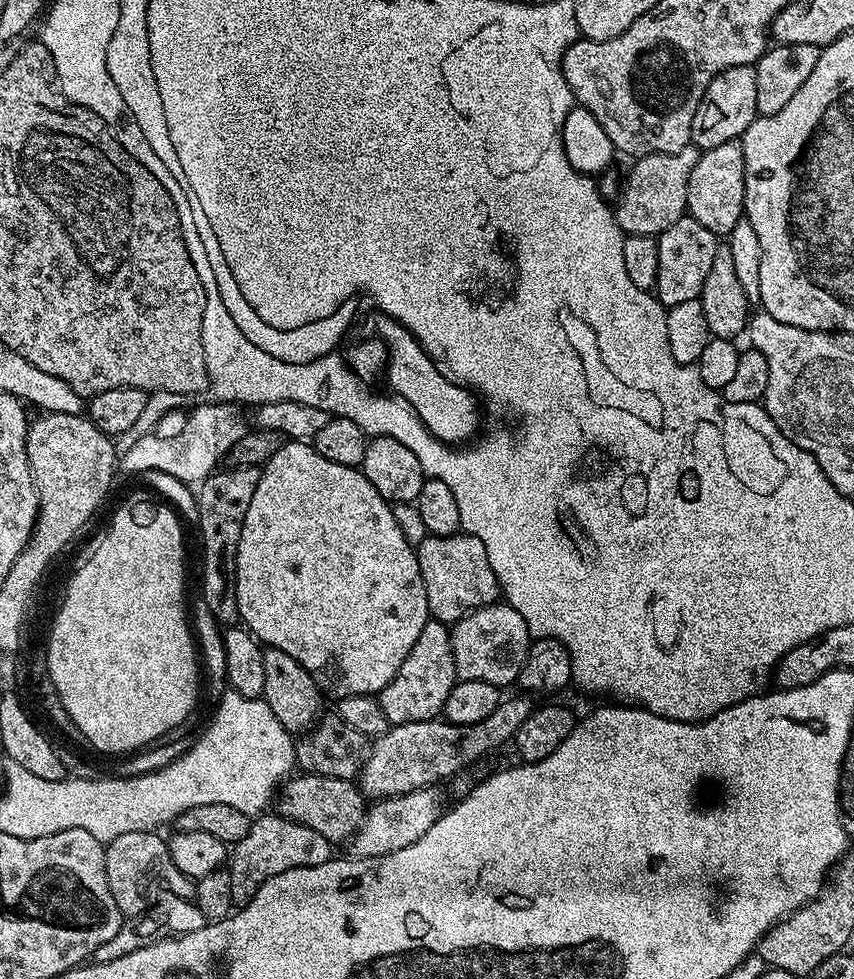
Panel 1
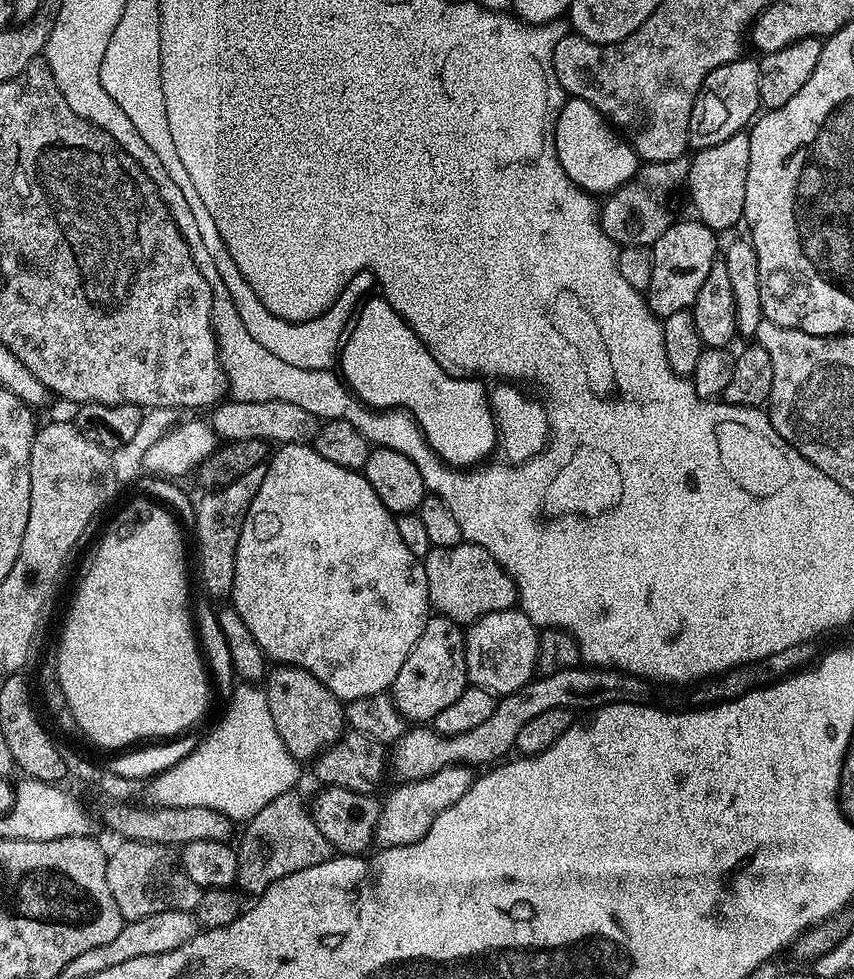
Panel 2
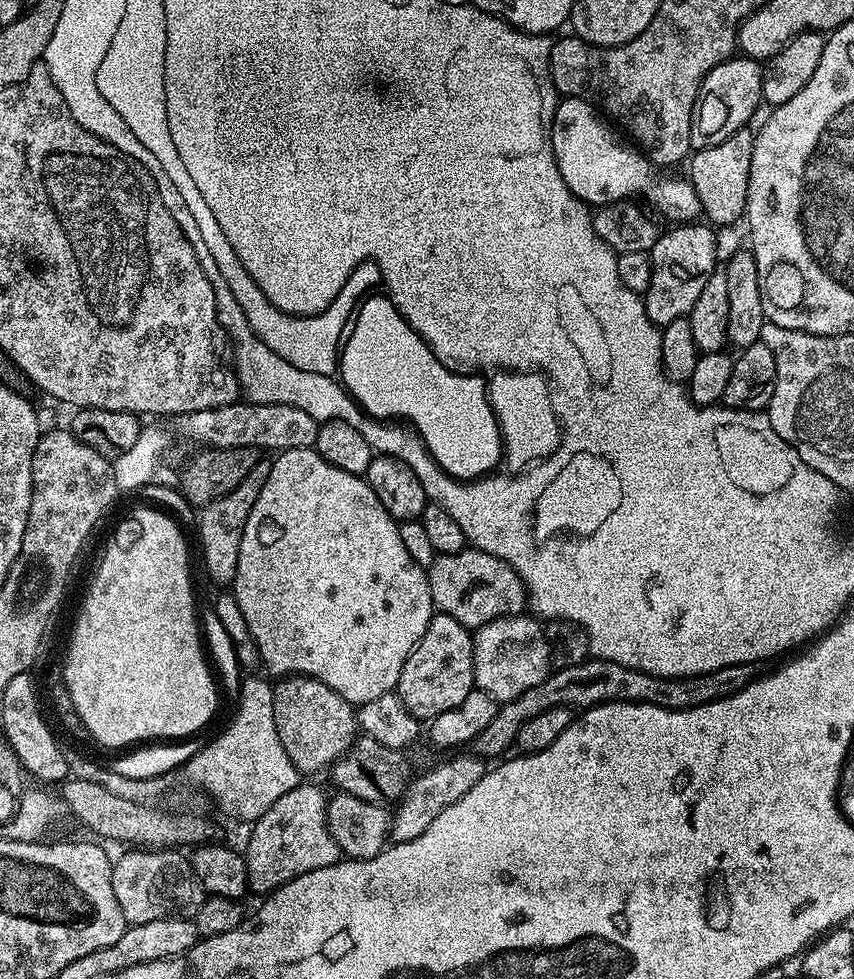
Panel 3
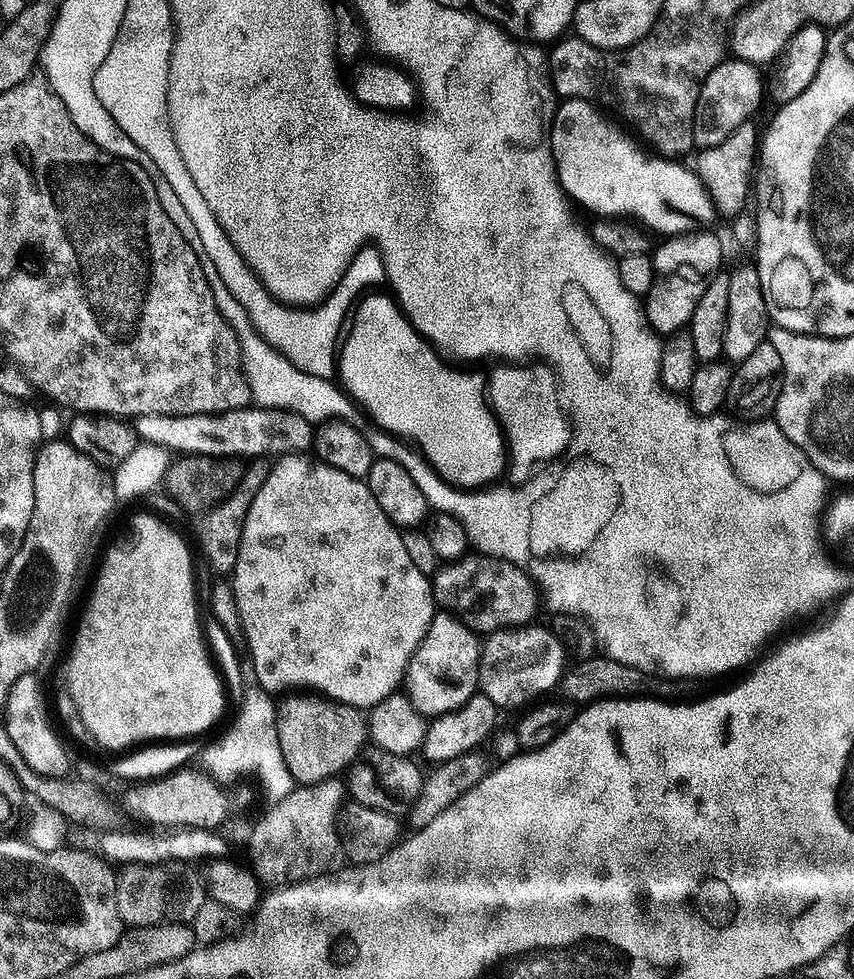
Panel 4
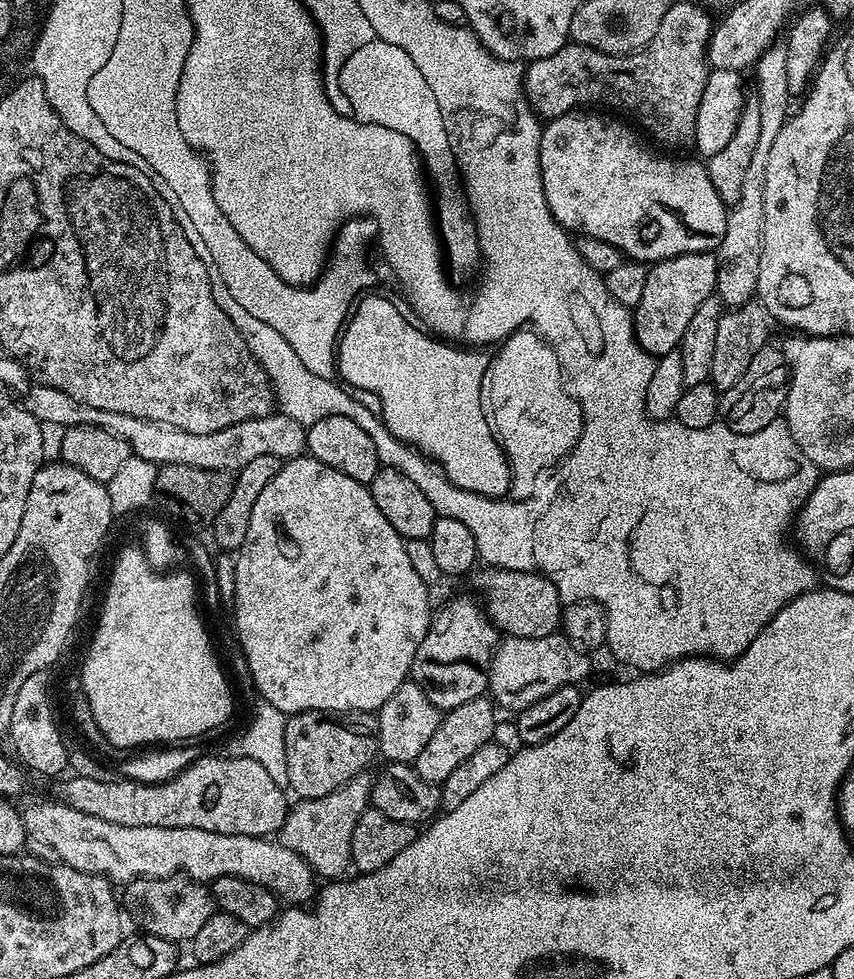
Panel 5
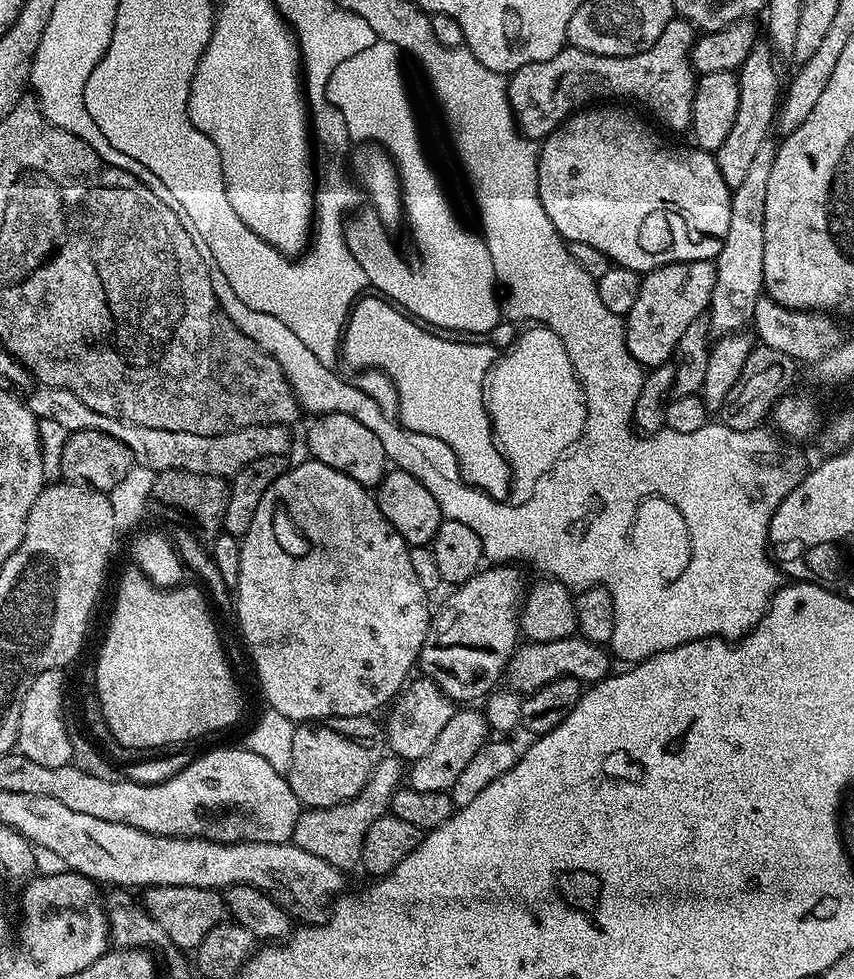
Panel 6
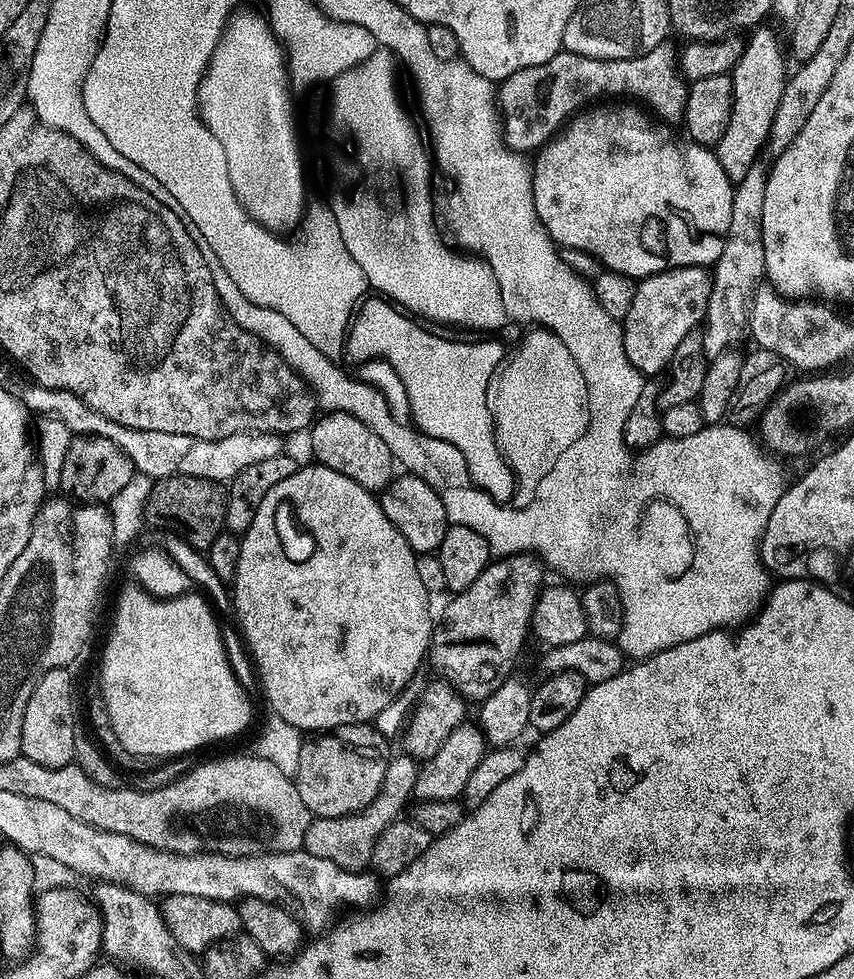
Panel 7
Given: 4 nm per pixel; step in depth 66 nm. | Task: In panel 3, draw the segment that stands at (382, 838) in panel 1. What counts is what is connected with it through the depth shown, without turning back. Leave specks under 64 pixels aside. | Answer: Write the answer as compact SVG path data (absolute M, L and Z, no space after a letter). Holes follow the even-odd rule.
M475 754L456 756L453 760L448 760L445 764L440 764L437 768L422 773L417 780L413 779L411 784L405 788L404 795L399 797L397 804L400 805L397 806L396 812L394 808L391 813L391 839L401 844L418 838L418 834L422 834L422 830L426 830L426 826L430 826L430 822L434 822L434 818L438 818L442 810L446 810L446 806L458 802L458 798L462 798L462 794L466 794L470 786L474 786L484 777L486 771L484 764L485 761Z

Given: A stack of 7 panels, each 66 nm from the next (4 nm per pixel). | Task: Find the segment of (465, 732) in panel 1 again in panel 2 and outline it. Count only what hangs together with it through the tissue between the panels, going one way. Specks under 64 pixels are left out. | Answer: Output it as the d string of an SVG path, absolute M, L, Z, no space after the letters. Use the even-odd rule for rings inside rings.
M577 666L544 674L539 678L529 680L508 696L499 697L494 706L494 714L490 714L486 722L474 726L474 730L466 730L466 734L443 736L431 726L409 727L404 735L391 745L391 770L393 768L400 775L399 779L407 782L430 778L430 774L438 774L438 770L455 764L492 766L503 761L509 755L508 751L511 753L515 749L522 726L526 726L526 722L533 720L537 714L543 714L545 710L555 708L595 710L607 704L643 704L649 699L649 681L642 680L639 676L629 676L623 670Z

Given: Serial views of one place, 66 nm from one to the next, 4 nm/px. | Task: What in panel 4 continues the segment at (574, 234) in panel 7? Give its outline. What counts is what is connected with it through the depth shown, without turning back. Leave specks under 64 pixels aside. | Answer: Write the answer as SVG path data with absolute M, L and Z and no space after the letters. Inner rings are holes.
M570 100L555 105L552 114L550 134L550 150L552 162L556 168L556 181L560 191L573 205L581 204L596 218L616 218L612 216L629 216L648 228L653 228L660 238L686 236L689 233L708 230L713 227L712 219L717 219L716 207L712 205L710 194L702 186L695 171L684 162L665 158L660 154L647 156L626 133L615 119L607 120L605 113L591 100Z

